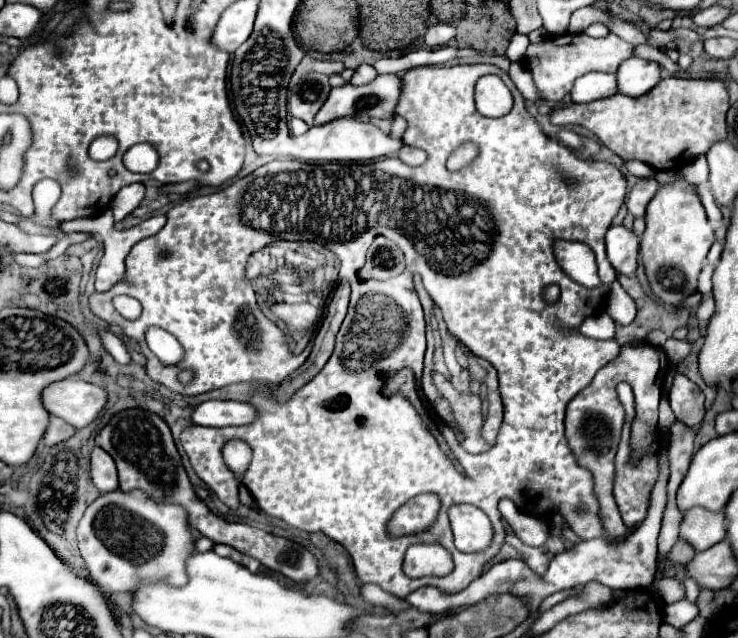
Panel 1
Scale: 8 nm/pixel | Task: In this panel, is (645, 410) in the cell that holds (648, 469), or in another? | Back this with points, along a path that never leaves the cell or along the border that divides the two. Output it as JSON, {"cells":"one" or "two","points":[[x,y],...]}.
{"cells":"two","points":[[631,387],[635,395],[636,410],[636,418],[631,427],[631,447],[633,448],[631,460],[637,462],[645,454],[659,453]]}

